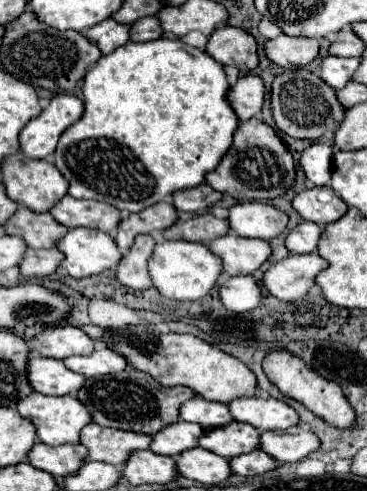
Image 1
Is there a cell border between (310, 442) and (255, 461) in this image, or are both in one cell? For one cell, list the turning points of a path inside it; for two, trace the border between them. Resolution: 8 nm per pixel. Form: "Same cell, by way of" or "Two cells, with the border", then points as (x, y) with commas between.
Two cells, with the border (258, 450), (264, 451), (268, 456), (271, 456), (273, 457), (273, 459), (276, 459), (278, 461), (278, 464)

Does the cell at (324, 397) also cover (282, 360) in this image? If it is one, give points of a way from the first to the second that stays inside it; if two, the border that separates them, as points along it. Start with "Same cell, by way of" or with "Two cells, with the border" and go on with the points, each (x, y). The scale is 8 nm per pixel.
Same cell, by way of (318, 396)

